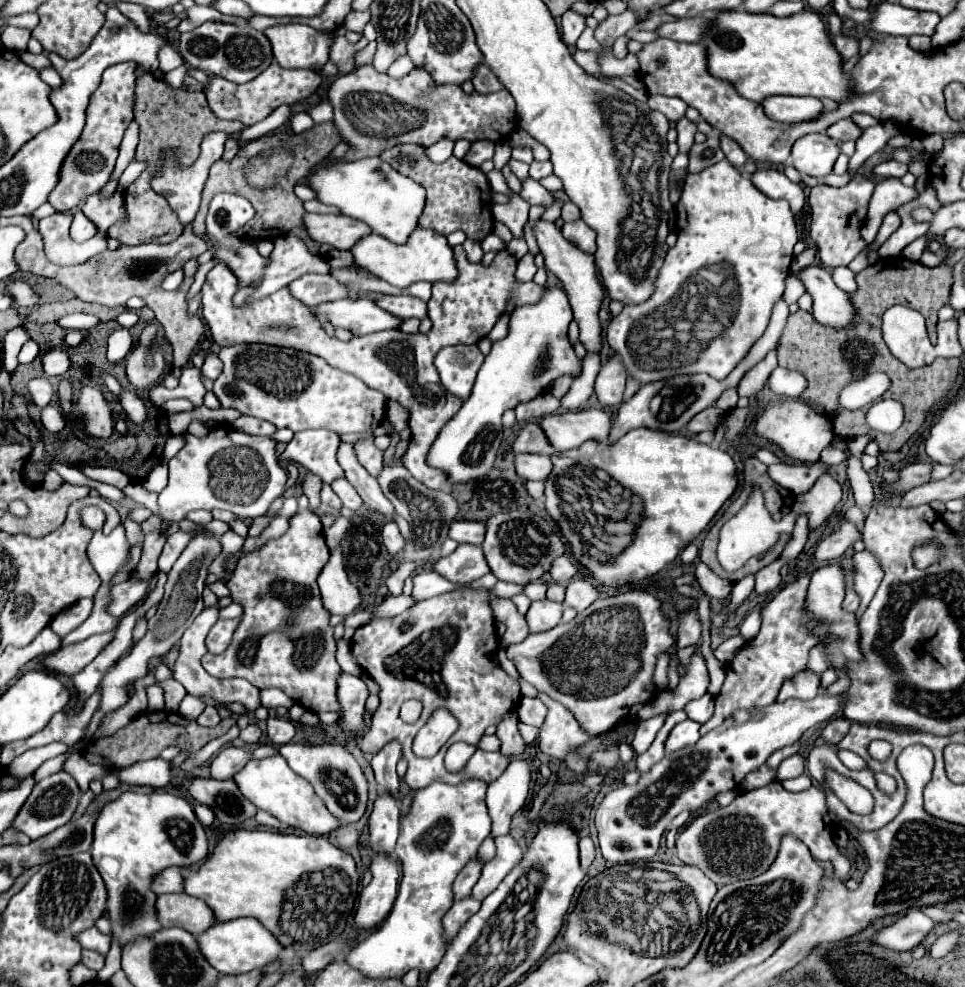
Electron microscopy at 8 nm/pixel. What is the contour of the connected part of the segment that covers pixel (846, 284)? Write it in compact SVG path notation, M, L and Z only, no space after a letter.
M837 267L837 269L833 269L833 281L835 281L845 293L857 291L855 273L853 273L849 267Z

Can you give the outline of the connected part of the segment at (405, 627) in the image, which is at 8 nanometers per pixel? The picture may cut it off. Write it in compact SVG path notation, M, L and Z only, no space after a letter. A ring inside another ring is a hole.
M483 587L449 591L419 601L393 619L375 619L359 627L351 639L351 651L363 671L379 685L381 699L379 709L373 715L371 729L363 735L361 751L377 753L385 741L401 741L403 759L409 765L403 779L413 791L427 787L437 779L451 785L471 777L491 783L511 761L507 755L477 749L461 773L449 773L443 763L449 745L455 741L477 745L487 725L497 725L501 715L515 709L521 699L519 685L509 679L501 667L491 665L491 655L497 649L497 637L489 599L491 595ZM411 697L423 703L423 713L409 725L399 719L399 707ZM439 707L447 709L459 721L459 727L435 757L419 759L411 751L413 737Z

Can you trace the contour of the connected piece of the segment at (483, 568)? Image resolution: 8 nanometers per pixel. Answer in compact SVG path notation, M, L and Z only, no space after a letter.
M461 543L449 557L437 559L433 563L433 571L455 585L469 587L473 581L487 575L491 569L485 561L481 547Z

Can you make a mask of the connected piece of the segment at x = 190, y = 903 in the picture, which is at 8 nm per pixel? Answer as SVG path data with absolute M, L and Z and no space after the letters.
M185 893L159 895L155 901L155 913L161 927L181 927L193 935L203 933L215 923L213 911L205 901Z

